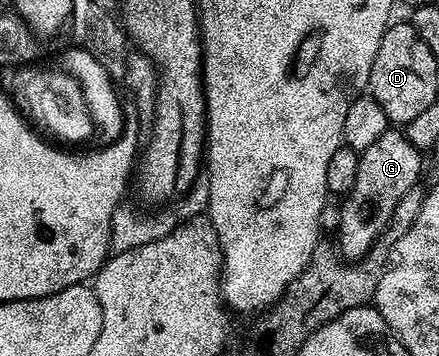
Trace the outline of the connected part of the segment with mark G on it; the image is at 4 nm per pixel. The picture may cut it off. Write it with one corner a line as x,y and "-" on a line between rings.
390,129
370,145
370,149
359,152
358,178
354,180
354,189
343,200
344,208
340,211
340,247
338,251
345,260
359,261
364,258
364,254
375,245
380,236
388,229
388,222
392,219
394,209
398,201
411,187
417,186
420,175
420,159
422,153
405,137
403,130

